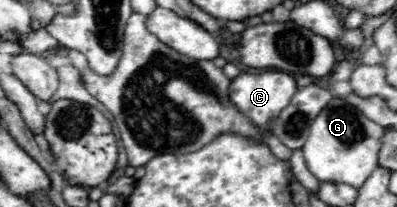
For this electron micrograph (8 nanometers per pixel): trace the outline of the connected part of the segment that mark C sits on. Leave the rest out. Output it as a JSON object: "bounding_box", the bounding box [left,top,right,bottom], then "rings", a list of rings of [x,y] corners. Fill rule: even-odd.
{"bounding_box":[230,70,298,134],"rings":[[[264,70],[260,74],[244,72],[244,74],[240,74],[238,78],[232,80],[232,84],[230,84],[230,100],[244,116],[250,118],[252,124],[256,124],[266,134],[270,134],[268,122],[272,122],[272,118],[276,118],[276,114],[280,114],[284,110],[284,106],[288,106],[288,102],[292,100],[292,94],[296,90],[298,88],[296,88],[294,76],[290,76],[286,72],[280,72],[280,70]]]}

